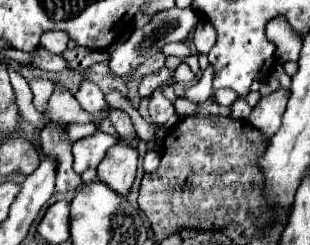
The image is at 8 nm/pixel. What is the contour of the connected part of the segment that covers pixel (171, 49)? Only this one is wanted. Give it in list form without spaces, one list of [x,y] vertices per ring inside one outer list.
[[[170,42],[170,44],[162,46],[162,52],[166,56],[178,56],[178,58],[186,58],[190,54],[190,50],[186,48],[184,42]]]

